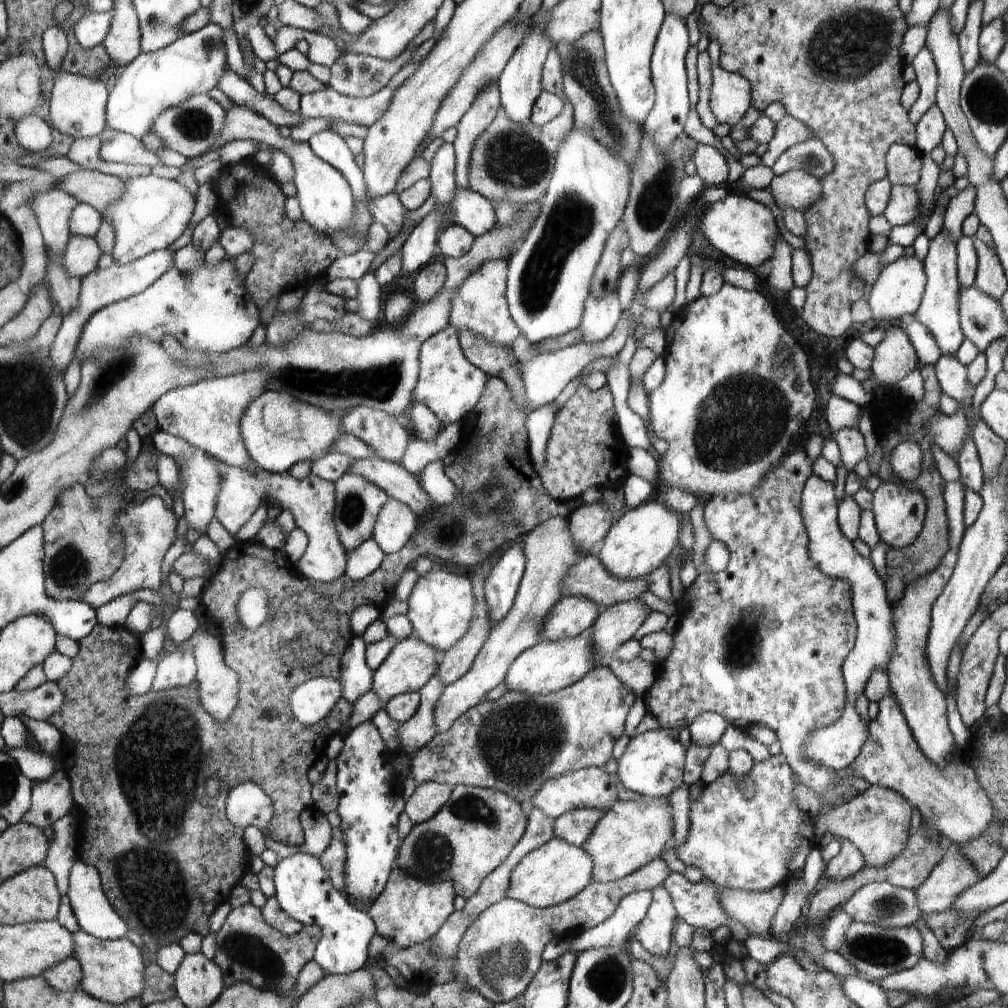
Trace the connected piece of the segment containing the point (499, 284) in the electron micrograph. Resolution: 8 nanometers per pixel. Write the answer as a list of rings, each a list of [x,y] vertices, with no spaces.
[[[508,259],[490,260],[484,262],[476,272],[472,272],[462,288],[454,294],[453,309],[450,313],[449,325],[464,332],[470,330],[476,336],[482,336],[484,340],[492,344],[500,344],[504,348],[512,350],[514,341],[522,336],[522,330],[514,322],[509,308],[508,292]]]

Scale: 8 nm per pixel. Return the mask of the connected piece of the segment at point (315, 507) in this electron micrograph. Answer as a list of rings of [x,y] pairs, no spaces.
[[[220,462],[224,474],[224,486],[220,492],[220,502],[216,518],[228,528],[232,535],[240,534],[242,527],[255,513],[263,498],[271,504],[276,500],[282,510],[289,510],[296,522],[296,527],[308,536],[306,552],[296,564],[303,577],[314,581],[333,582],[345,576],[348,569],[348,552],[337,534],[336,526],[336,487],[335,482],[322,480],[315,474],[308,474],[306,479],[296,479],[289,473],[274,474],[256,466],[254,470],[244,470],[242,466],[231,466]]]

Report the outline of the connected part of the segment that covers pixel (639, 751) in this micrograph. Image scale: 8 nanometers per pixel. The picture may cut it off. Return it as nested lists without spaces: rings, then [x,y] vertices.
[[[667,729],[650,730],[628,739],[618,756],[618,778],[625,788],[649,798],[670,797],[683,785],[686,750]]]

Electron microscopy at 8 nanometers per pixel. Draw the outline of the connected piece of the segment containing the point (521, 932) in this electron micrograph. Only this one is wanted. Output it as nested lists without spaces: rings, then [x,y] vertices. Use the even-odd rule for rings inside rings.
[[[660,857],[621,881],[593,880],[577,897],[554,907],[537,908],[505,897],[480,912],[466,928],[458,946],[454,976],[468,988],[493,1002],[509,1002],[523,996],[544,964],[545,947],[561,933],[574,934],[590,930],[613,917],[617,907],[631,893],[652,891],[665,883],[670,868]]]

